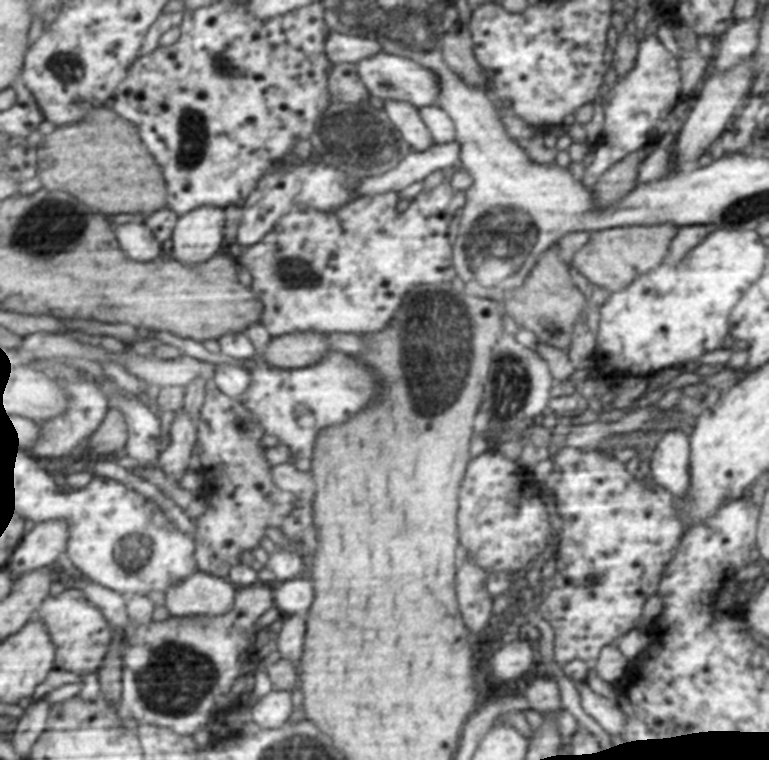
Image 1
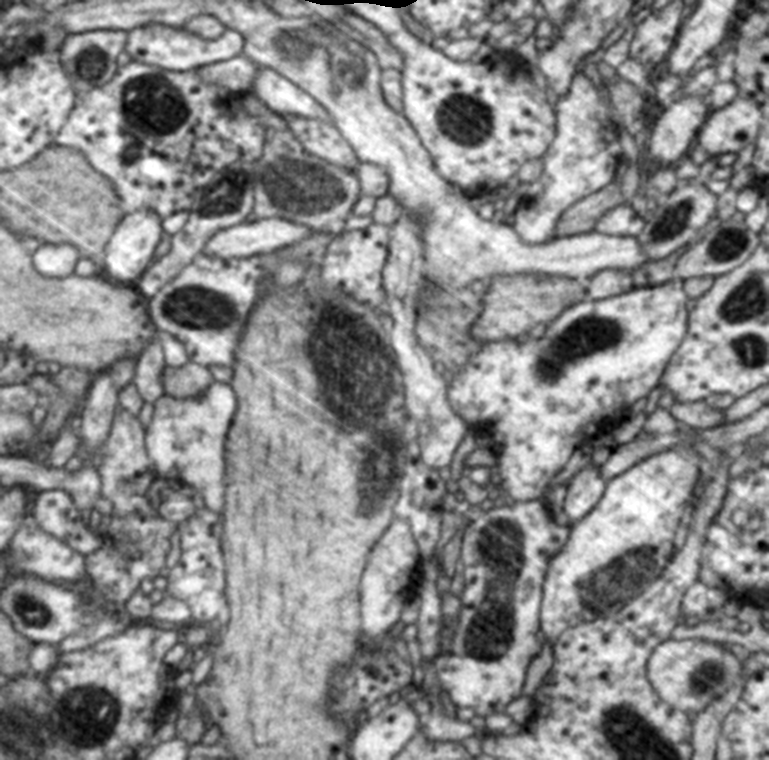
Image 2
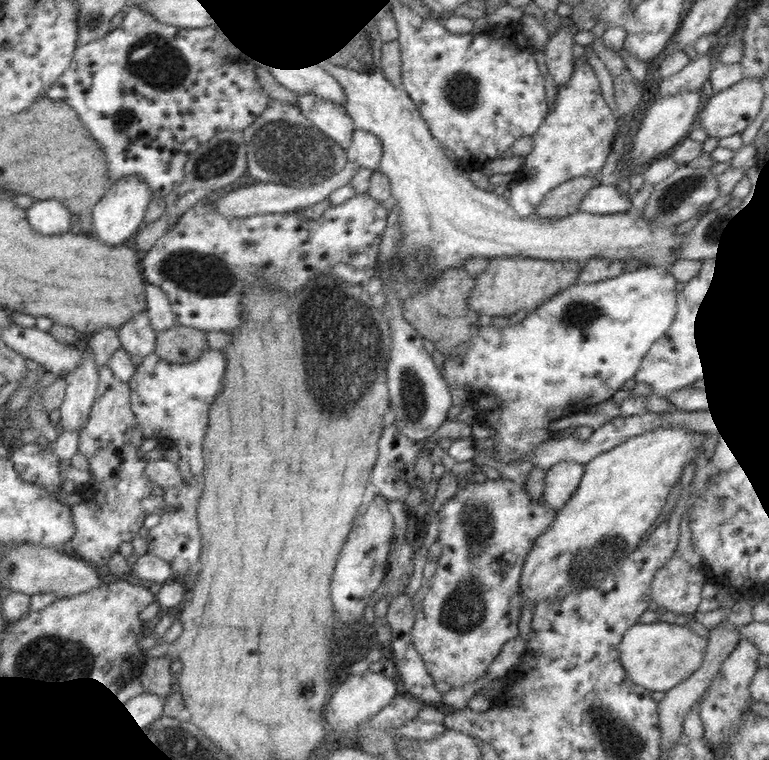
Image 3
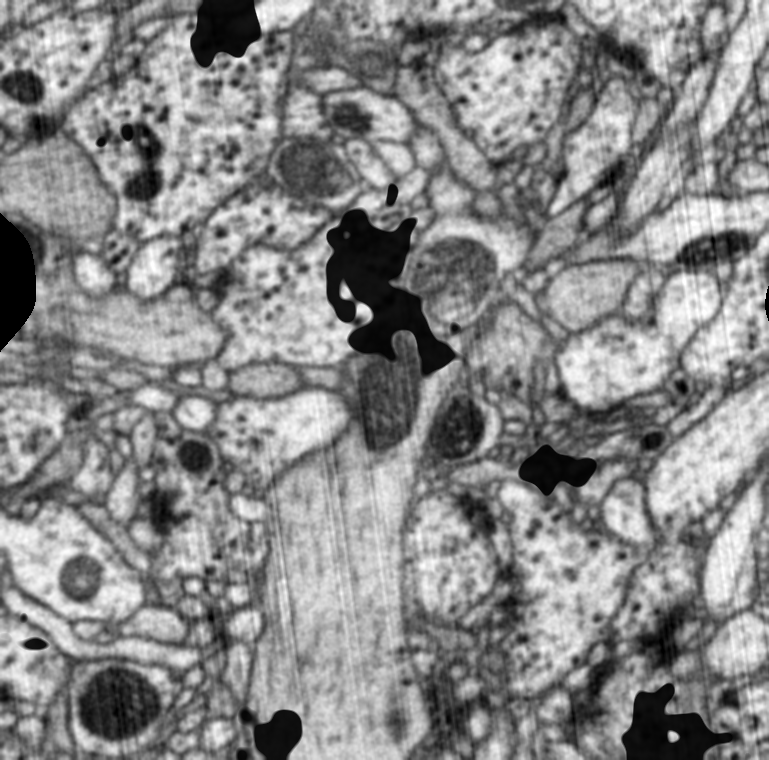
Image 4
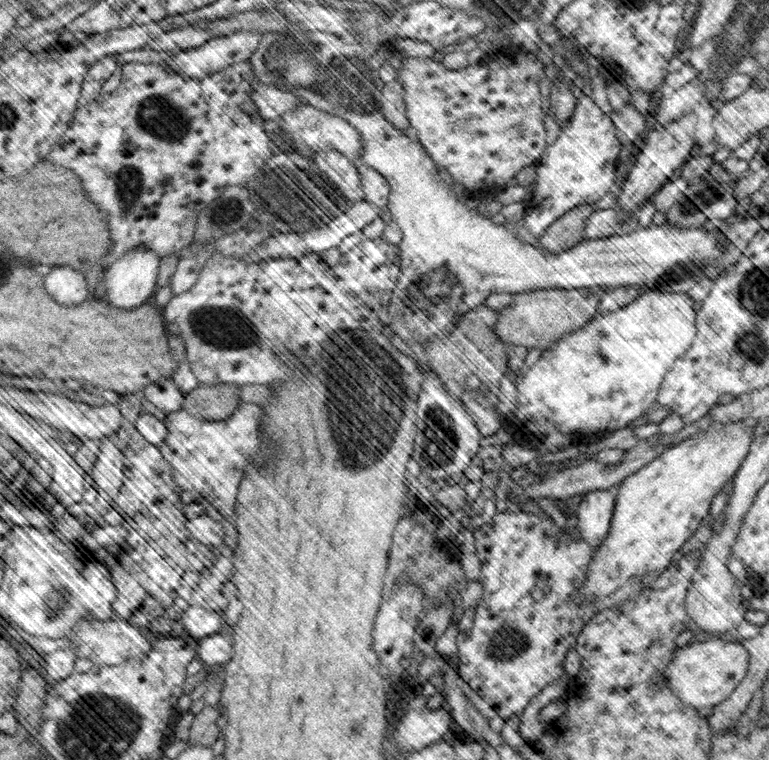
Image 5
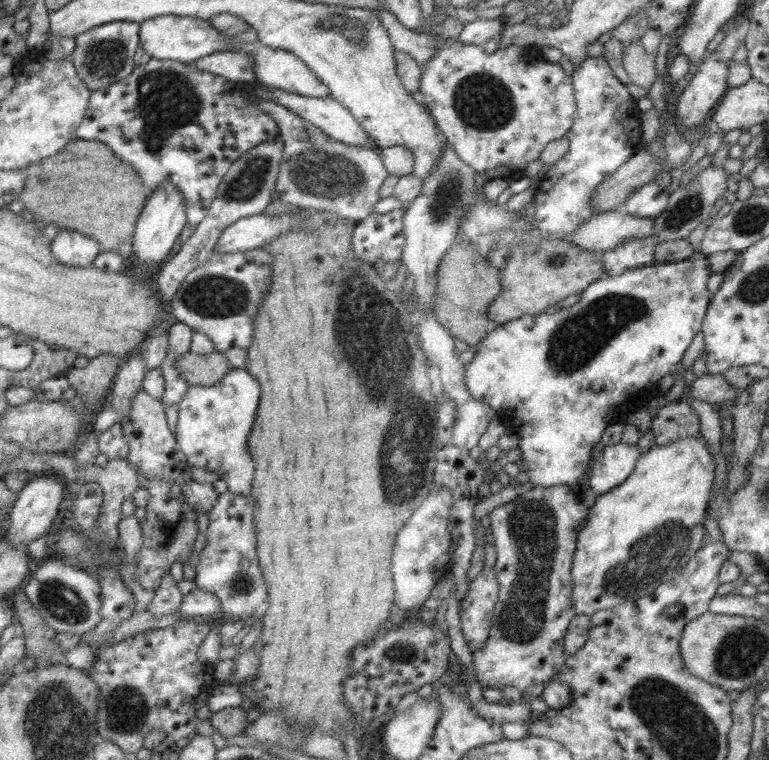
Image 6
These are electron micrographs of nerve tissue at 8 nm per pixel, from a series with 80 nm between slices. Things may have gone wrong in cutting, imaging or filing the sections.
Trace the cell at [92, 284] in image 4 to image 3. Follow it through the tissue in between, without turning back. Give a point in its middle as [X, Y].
[46, 217]

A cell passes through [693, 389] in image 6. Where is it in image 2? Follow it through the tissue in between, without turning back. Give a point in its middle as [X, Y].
[698, 414]

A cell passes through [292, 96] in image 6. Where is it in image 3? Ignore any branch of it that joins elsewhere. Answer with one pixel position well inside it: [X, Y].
[333, 120]

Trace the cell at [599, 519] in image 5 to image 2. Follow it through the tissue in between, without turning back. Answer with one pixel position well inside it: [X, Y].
[585, 489]

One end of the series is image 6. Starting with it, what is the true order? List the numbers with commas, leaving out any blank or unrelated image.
6, 2, 3, 5, 1, 4

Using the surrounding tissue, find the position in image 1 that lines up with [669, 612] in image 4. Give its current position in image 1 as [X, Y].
[723, 571]

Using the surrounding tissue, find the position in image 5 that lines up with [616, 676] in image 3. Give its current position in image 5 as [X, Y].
[662, 697]

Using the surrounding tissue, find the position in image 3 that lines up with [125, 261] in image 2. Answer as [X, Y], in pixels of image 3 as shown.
[115, 218]

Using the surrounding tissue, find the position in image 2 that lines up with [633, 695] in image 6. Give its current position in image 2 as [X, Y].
[596, 717]

